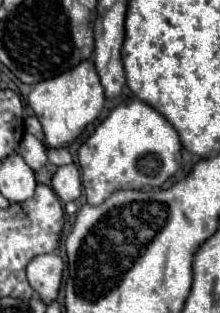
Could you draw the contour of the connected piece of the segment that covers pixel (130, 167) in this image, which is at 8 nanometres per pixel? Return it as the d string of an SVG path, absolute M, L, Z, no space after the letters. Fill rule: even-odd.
M140 99L122 101L78 149L86 201L100 205L118 189L164 185L180 167L180 151L176 129L154 107Z

